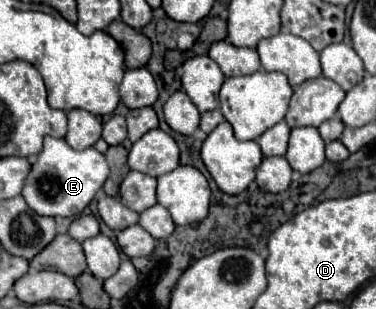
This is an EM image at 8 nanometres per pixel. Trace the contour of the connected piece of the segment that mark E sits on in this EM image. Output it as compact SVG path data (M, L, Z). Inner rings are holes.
M45 137L43 151L31 165L31 173L25 179L23 197L37 215L77 217L91 203L95 193L103 187L107 175L109 167L105 155L95 151L95 147L75 151L67 145L65 139Z

